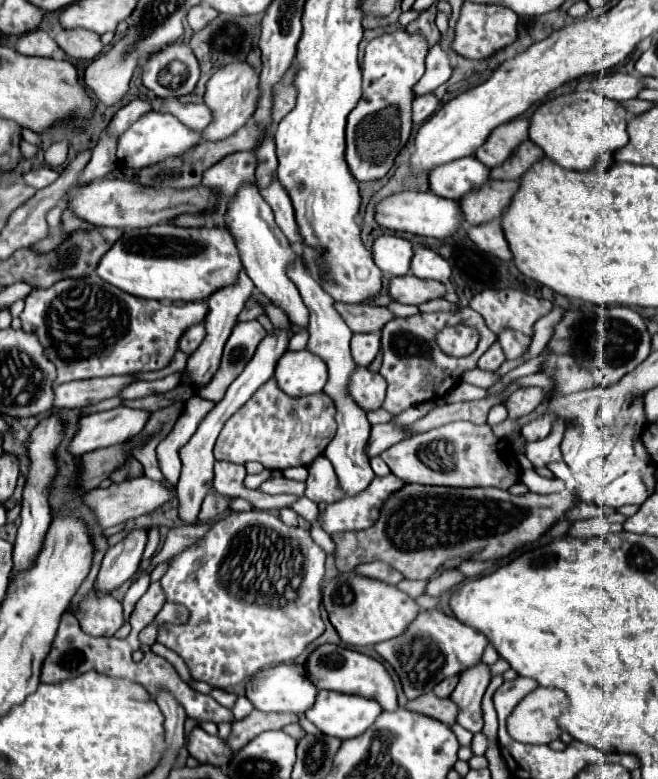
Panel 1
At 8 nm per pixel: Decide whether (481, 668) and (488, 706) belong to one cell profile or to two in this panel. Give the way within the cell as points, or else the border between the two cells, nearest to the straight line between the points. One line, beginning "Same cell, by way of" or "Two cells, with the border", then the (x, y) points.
Two cells, with the border (482, 731), (482, 729), (484, 728), (484, 721), (481, 704), (484, 693), (486, 692), (493, 676)

